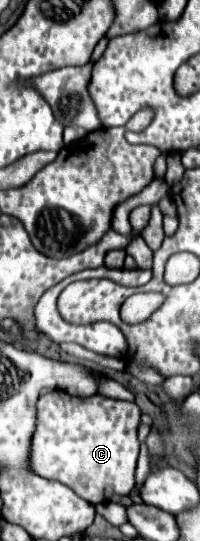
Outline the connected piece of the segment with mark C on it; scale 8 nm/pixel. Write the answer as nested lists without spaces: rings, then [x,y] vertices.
[[[50,390],[36,402],[36,432],[30,444],[30,470],[42,478],[58,480],[72,488],[90,504],[110,502],[112,496],[128,496],[134,488],[134,470],[140,442],[136,430],[140,424],[140,408],[134,402],[112,400],[100,394],[90,398],[68,396],[64,390]]]

